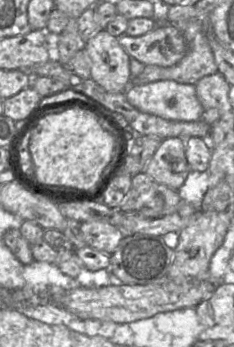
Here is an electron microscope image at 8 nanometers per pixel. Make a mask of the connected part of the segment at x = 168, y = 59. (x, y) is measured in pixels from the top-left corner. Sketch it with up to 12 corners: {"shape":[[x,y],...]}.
{"shape":[[172,24],[117,37],[144,65],[170,67],[186,54],[183,34]]}

